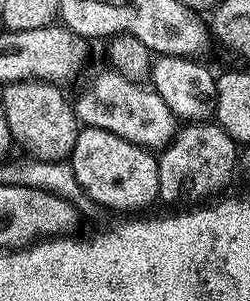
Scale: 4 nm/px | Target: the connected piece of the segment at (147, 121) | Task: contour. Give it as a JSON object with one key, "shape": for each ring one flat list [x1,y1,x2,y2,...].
{"shape":[[105,68,82,88,81,95,75,98,75,109,82,127,94,126,115,132,115,136,123,136,123,140,154,152,168,146,179,129,179,119,163,104,163,96,159,96,152,85,127,80,127,76,112,68]]}

